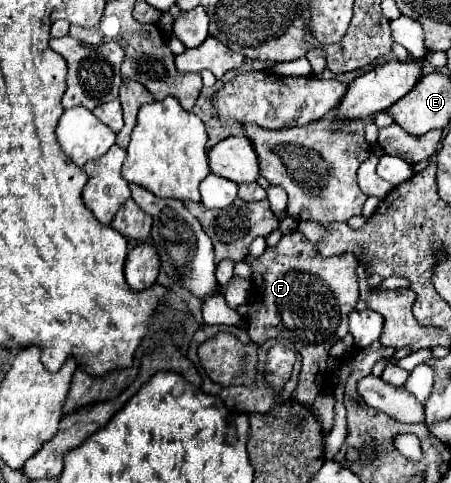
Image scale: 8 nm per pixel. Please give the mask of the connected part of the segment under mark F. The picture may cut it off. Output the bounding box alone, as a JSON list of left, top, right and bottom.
[248,232,360,408]

